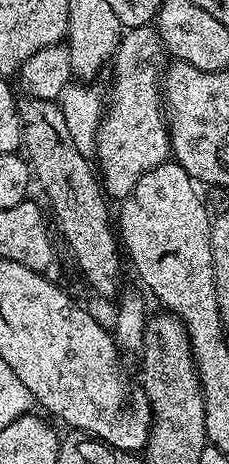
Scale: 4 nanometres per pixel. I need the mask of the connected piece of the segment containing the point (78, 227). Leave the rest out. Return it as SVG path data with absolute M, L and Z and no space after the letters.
M25 96L18 101L17 115L21 117L23 150L31 163L32 177L36 185L38 182L45 189L49 197L48 209L51 214L53 209L57 226L65 236L70 252L77 257L82 276L99 293L116 295L123 254L119 249L114 223L113 226L109 223L109 208L105 204L107 194L99 181L94 163L83 152L79 152L79 148L75 148L75 140L71 140L67 120L63 120L63 112L57 102Z

